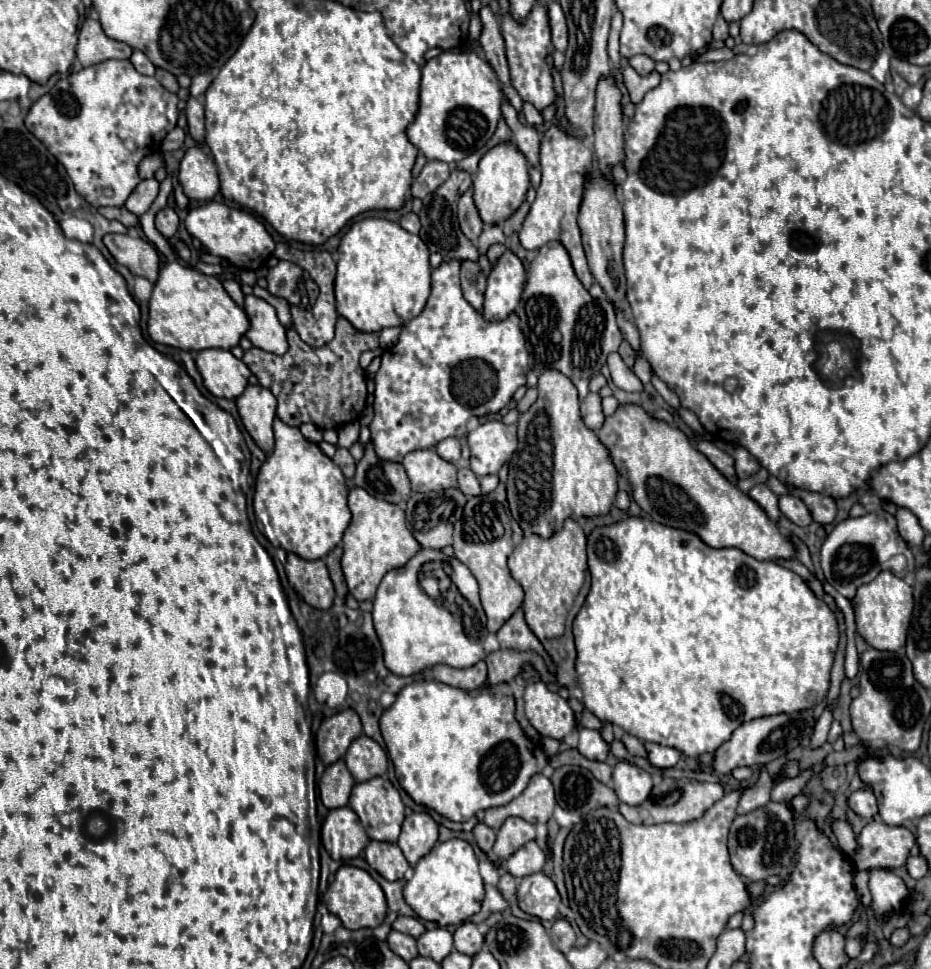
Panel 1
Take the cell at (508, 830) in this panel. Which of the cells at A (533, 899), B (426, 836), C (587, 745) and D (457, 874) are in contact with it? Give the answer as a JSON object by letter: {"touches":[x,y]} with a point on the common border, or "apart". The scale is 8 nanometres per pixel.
{"A":"apart","B":"apart","C":"apart","D":"apart"}

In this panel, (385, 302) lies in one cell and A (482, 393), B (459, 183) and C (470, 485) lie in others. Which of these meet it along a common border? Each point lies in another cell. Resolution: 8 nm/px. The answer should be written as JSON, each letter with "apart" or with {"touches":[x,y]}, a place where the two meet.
{"A":{"touches":[426,301]},"B":{"touches":[424,243]},"C":"apart"}

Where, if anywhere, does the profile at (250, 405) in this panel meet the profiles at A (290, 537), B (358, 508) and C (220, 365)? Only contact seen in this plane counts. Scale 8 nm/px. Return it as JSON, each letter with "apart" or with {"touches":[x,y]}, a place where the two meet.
{"A":{"touches":[273,435]},"B":"apart","C":{"touches":[242,392]}}

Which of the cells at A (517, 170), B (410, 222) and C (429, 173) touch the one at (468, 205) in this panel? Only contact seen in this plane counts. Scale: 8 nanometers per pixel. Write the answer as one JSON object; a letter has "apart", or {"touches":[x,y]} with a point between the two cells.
{"A":{"touches":[476,207]},"B":"apart","C":"apart"}

